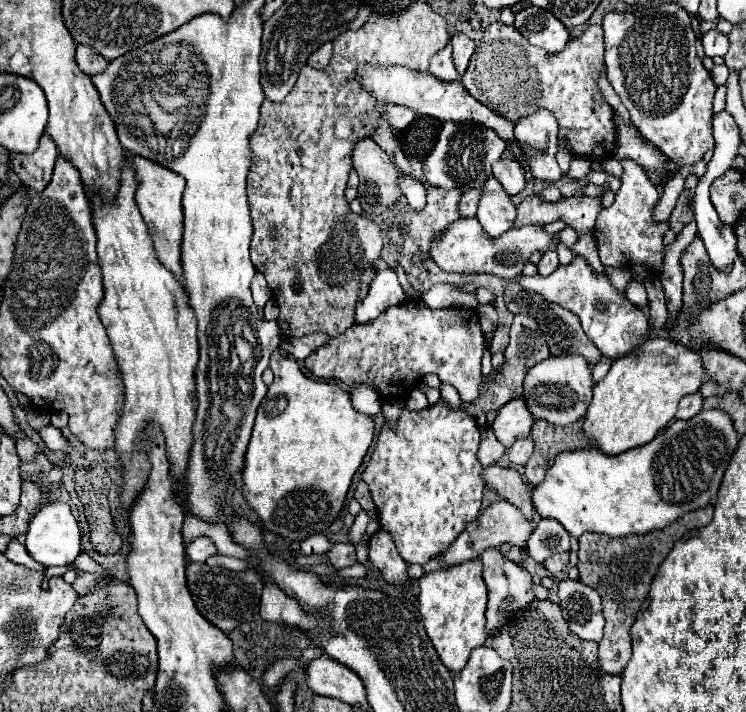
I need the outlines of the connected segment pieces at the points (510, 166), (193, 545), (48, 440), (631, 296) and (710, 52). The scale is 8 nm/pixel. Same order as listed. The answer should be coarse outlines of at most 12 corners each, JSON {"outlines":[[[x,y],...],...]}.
{"outlines":[[[498,160],[494,178],[512,194],[526,186],[524,168],[516,160]],[[198,537],[186,546],[186,558],[206,562],[216,554],[208,537]],[[54,426],[42,428],[48,450],[70,452],[66,438]],[[640,282],[626,286],[626,298],[638,308],[648,306],[646,288]],[[714,28],[702,36],[706,56],[726,56],[730,40]]]}

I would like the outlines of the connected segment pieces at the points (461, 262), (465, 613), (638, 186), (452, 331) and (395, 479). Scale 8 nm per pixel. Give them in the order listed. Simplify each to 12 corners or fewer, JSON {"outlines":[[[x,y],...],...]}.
{"outlines":[[[456,220],[432,244],[446,272],[512,280],[534,252],[558,244],[544,226],[488,236]],[[482,560],[418,580],[420,618],[444,666],[484,646]],[[624,160],[622,186],[596,220],[604,266],[662,272],[658,188]],[[420,300],[356,324],[306,368],[382,398],[432,372],[480,398],[488,338]],[[442,402],[384,424],[362,480],[406,562],[478,516],[480,430]]]}

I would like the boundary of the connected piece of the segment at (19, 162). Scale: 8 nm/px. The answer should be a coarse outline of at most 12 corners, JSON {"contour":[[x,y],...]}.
{"contour":[[44,134],[36,152],[12,154],[12,170],[30,190],[44,190],[58,152]]}

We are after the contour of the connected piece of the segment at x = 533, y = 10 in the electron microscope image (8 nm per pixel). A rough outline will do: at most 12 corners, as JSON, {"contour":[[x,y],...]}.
{"contour":[[530,6],[514,28],[550,54],[564,50],[566,26],[548,10]]}

